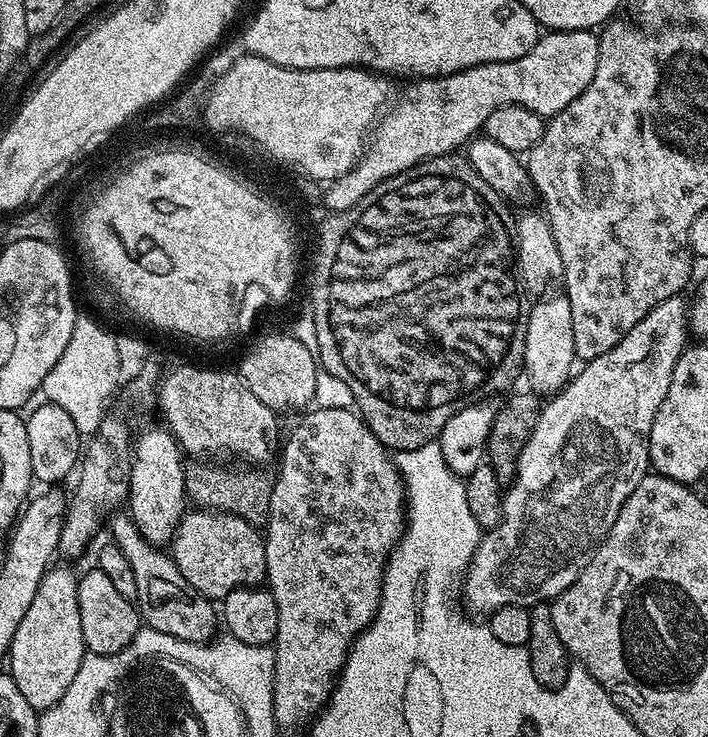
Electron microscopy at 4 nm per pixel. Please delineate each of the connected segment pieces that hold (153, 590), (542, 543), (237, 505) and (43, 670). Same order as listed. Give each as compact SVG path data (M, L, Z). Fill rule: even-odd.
M116 514L111 517L112 536L111 543L117 544L126 554L126 562L134 570L134 582L138 585L138 594L135 605L139 611L141 621L147 627L154 630L162 630L162 634L170 634L179 640L203 644L217 635L218 612L214 609L213 601L203 596L182 574L176 569L171 555L163 547L146 542L134 526L131 516L127 514Z
M683 295L672 296L666 302L654 306L654 310L650 310L650 314L646 314L646 318L642 318L642 322L638 322L638 326L634 326L634 330L630 330L630 334L626 334L626 338L622 338L622 342L618 342L618 346L614 346L614 350L587 361L581 367L584 369L581 372L579 369L568 383L549 399L552 401L541 407L540 416L531 425L528 441L522 450L519 462L516 463L516 479L507 485L504 492L502 519L498 522L498 526L487 529L481 535L480 545L474 550L474 558L468 564L466 579L462 584L462 600L469 613L491 614L502 606L522 606L530 609L533 604L544 601L551 602L556 599L558 594L562 594L562 590L566 590L575 582L578 574L582 574L582 570L590 562L590 558L596 553L600 543L606 538L610 526L614 526L614 518L618 518L618 510L622 510L622 502L626 502L626 498L630 498L630 494L636 489L640 479L649 471L648 435L654 426L654 418L670 390L670 378L674 374L674 366L690 344L688 326L690 308L684 299Z
M192 462L184 470L184 495L192 500L197 509L233 512L246 522L260 526L268 519L270 498L272 497L271 471L260 466L240 466L244 468L223 468L220 462Z
M49 567L40 579L38 594L30 602L30 610L22 614L18 630L14 630L12 644L8 647L7 671L14 678L22 698L30 702L37 713L44 712L66 694L78 666L82 666L85 654L82 638L82 614L78 614L78 579L77 573L68 568Z

